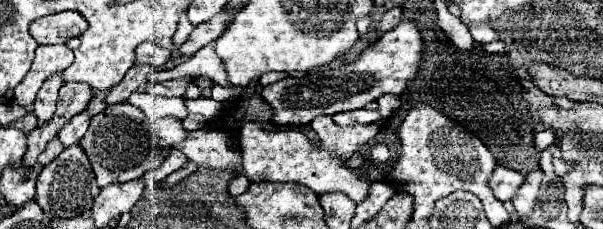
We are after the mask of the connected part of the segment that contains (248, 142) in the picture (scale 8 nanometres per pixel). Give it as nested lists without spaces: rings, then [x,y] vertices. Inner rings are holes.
[[[320,116],[320,118],[316,118],[316,120],[312,120],[312,130],[314,132],[318,132],[318,136],[320,136],[320,150],[314,150],[312,148],[312,144],[310,144],[310,140],[302,134],[302,132],[298,132],[298,130],[276,130],[276,132],[266,132],[266,130],[262,130],[260,128],[260,124],[258,122],[248,122],[248,124],[244,124],[242,126],[242,130],[240,130],[240,150],[242,150],[242,166],[244,166],[244,172],[246,172],[246,176],[252,180],[252,182],[260,182],[260,180],[270,180],[270,182],[296,182],[296,184],[304,184],[304,186],[308,186],[308,188],[312,188],[316,194],[326,194],[326,192],[334,192],[334,190],[340,190],[340,192],[346,192],[354,202],[362,202],[364,198],[366,198],[366,194],[368,194],[368,186],[370,186],[370,180],[364,180],[364,178],[360,178],[360,170],[364,170],[364,168],[358,168],[358,170],[352,170],[352,168],[348,168],[348,158],[350,156],[354,156],[356,152],[362,152],[362,148],[364,146],[368,146],[368,142],[370,140],[374,140],[374,136],[378,134],[378,126],[376,124],[354,124],[354,126],[338,126],[338,124],[334,124],[332,122],[332,118],[326,118],[326,116]]]

